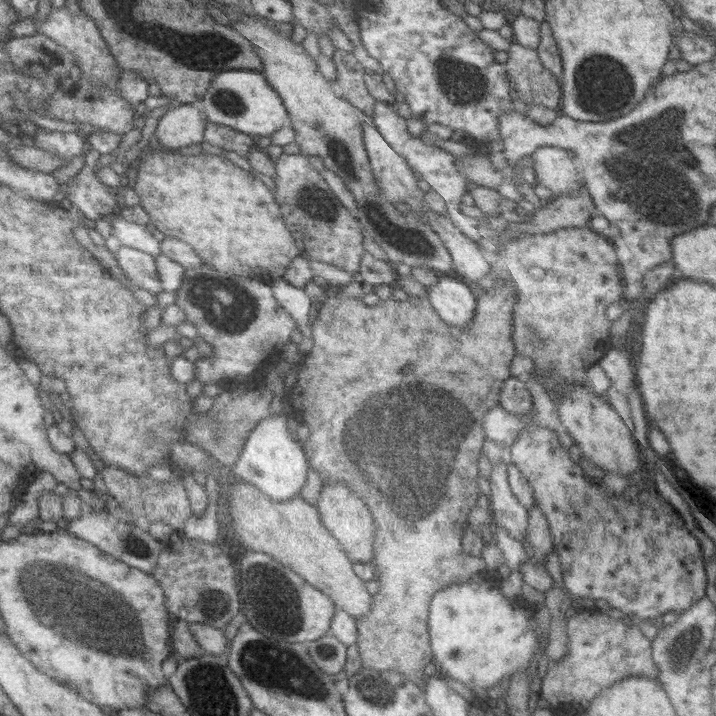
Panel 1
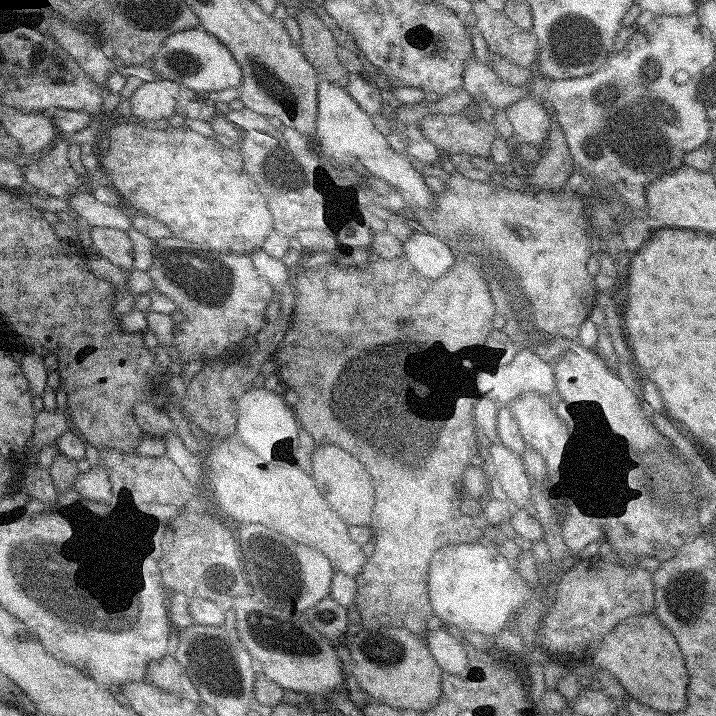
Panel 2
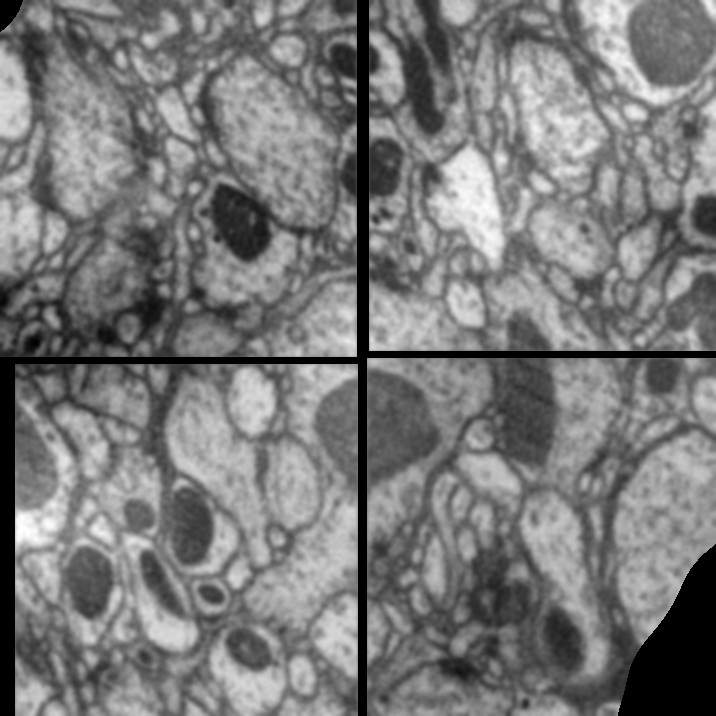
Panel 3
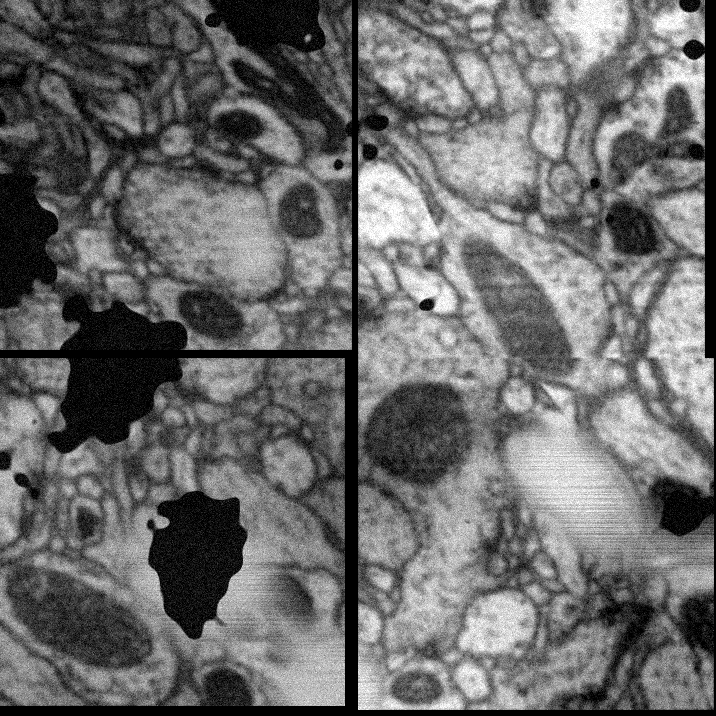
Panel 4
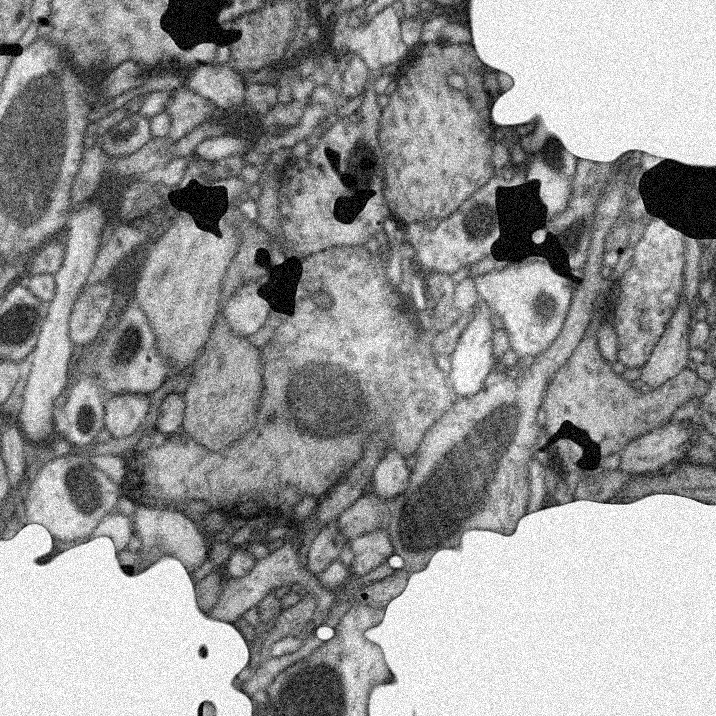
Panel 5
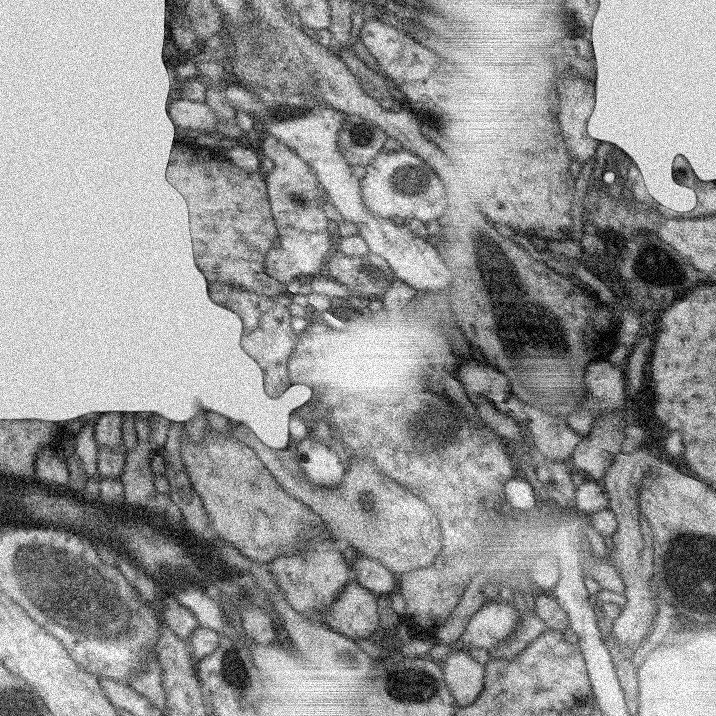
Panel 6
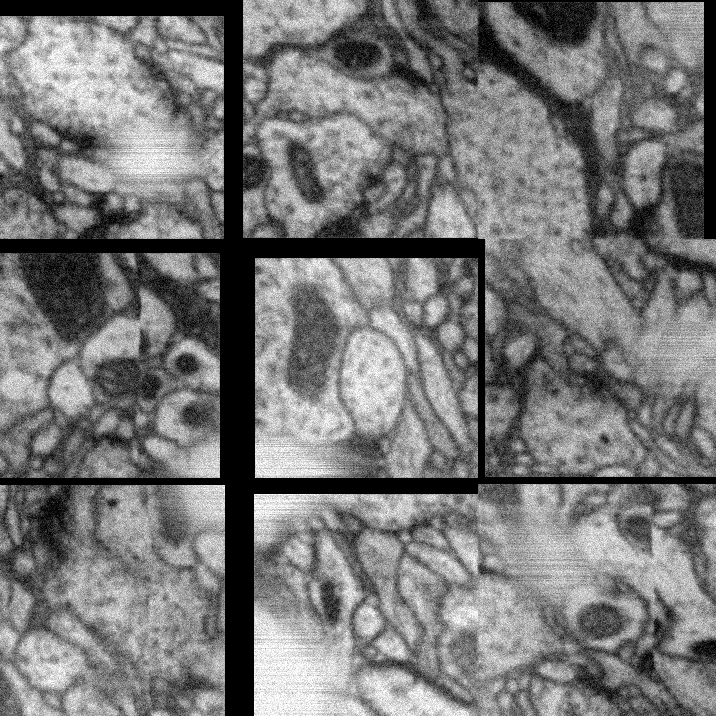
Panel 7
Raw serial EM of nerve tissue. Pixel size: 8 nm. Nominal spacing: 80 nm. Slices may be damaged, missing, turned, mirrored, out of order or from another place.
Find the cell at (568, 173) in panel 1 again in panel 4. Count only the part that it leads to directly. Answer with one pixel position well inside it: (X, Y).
(550, 127)

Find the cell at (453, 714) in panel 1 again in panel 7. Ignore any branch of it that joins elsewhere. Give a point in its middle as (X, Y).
(69, 391)

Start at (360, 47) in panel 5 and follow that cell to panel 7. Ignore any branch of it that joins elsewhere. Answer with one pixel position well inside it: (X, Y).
(205, 73)

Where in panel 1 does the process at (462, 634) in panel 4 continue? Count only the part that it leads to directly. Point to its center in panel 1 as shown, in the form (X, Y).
(479, 636)

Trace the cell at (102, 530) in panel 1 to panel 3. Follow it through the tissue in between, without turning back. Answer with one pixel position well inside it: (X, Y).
(92, 448)

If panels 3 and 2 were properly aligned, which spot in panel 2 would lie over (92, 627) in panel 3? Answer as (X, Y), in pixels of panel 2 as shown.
(234, 699)

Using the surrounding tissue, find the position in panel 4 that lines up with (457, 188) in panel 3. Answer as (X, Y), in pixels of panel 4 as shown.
(377, 202)

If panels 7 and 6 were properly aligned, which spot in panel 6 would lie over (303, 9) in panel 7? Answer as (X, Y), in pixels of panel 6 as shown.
(713, 318)

